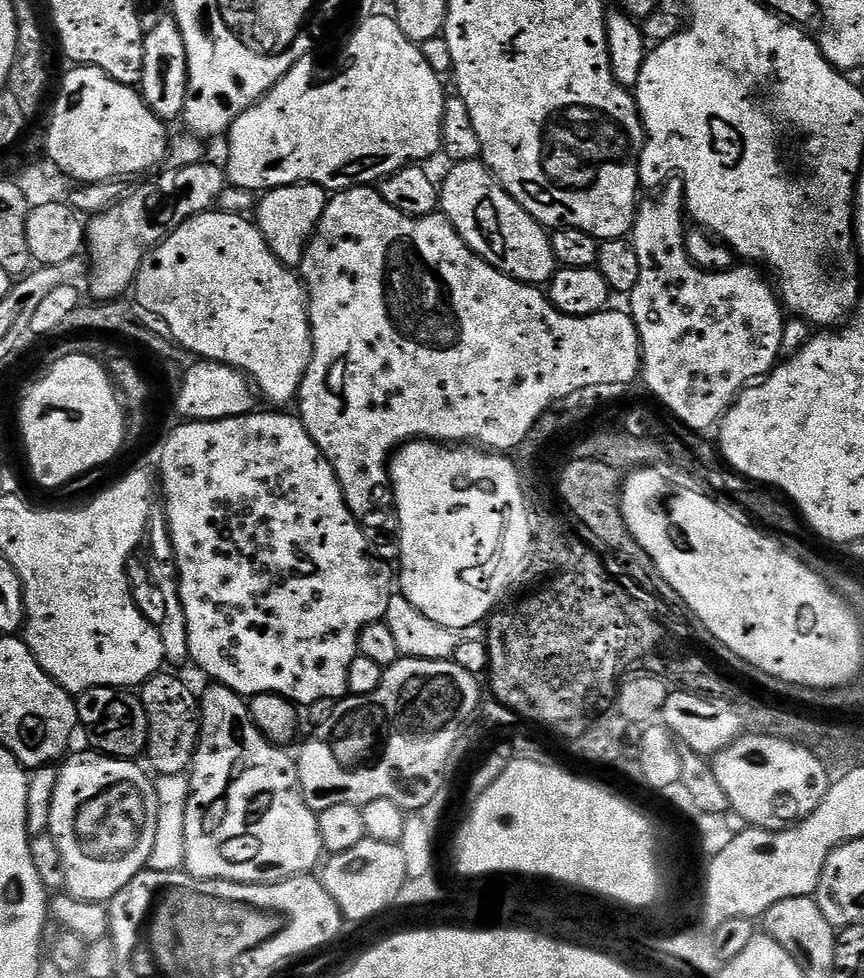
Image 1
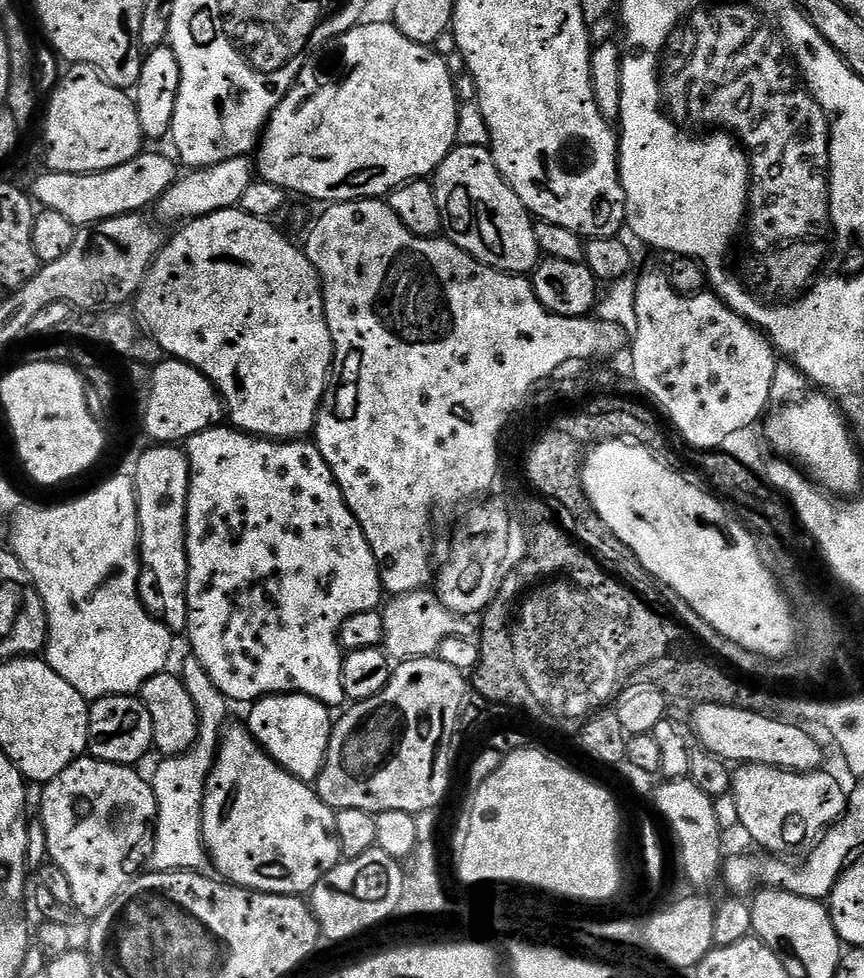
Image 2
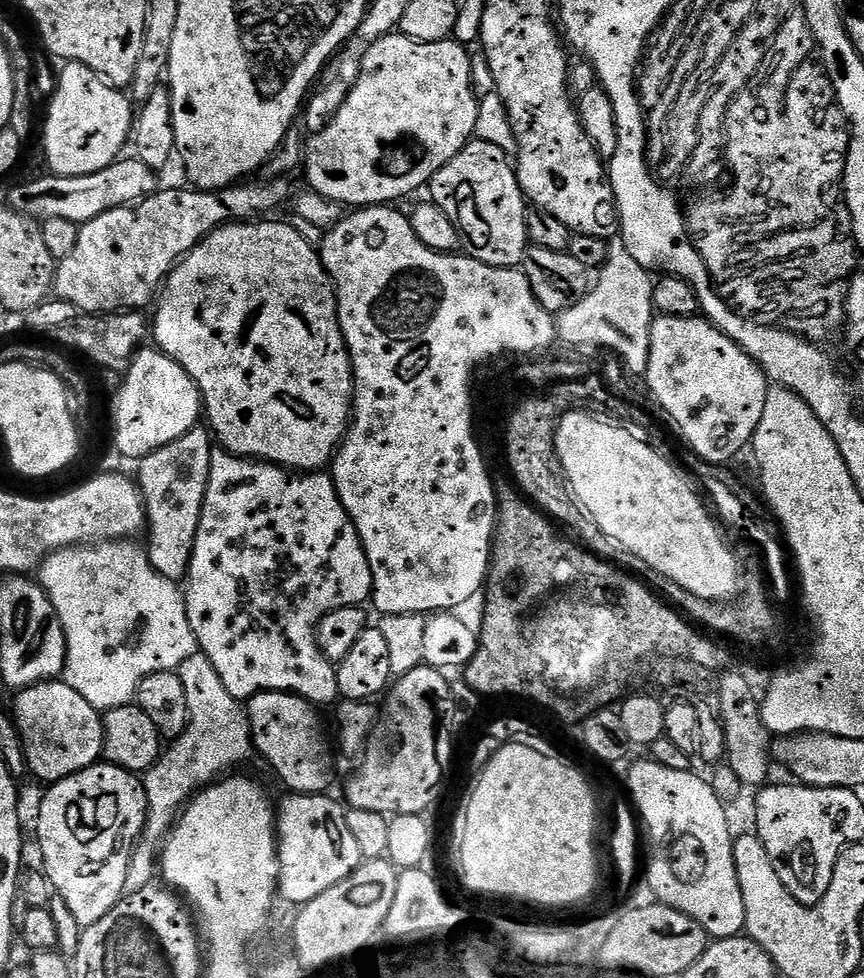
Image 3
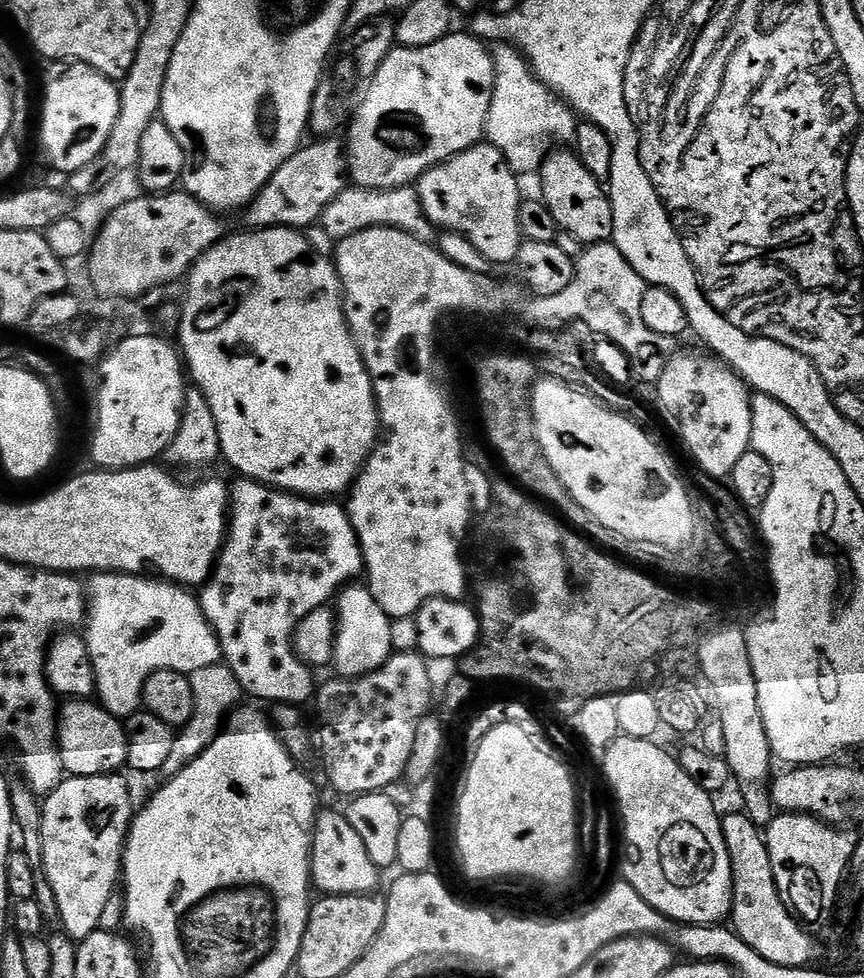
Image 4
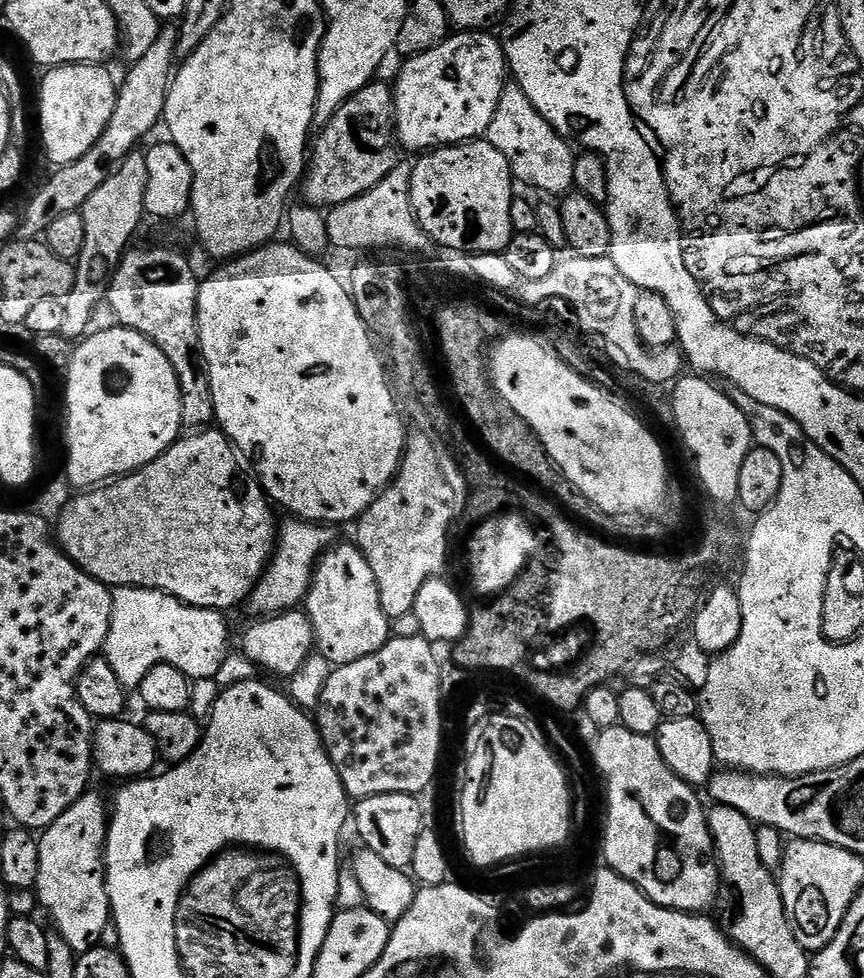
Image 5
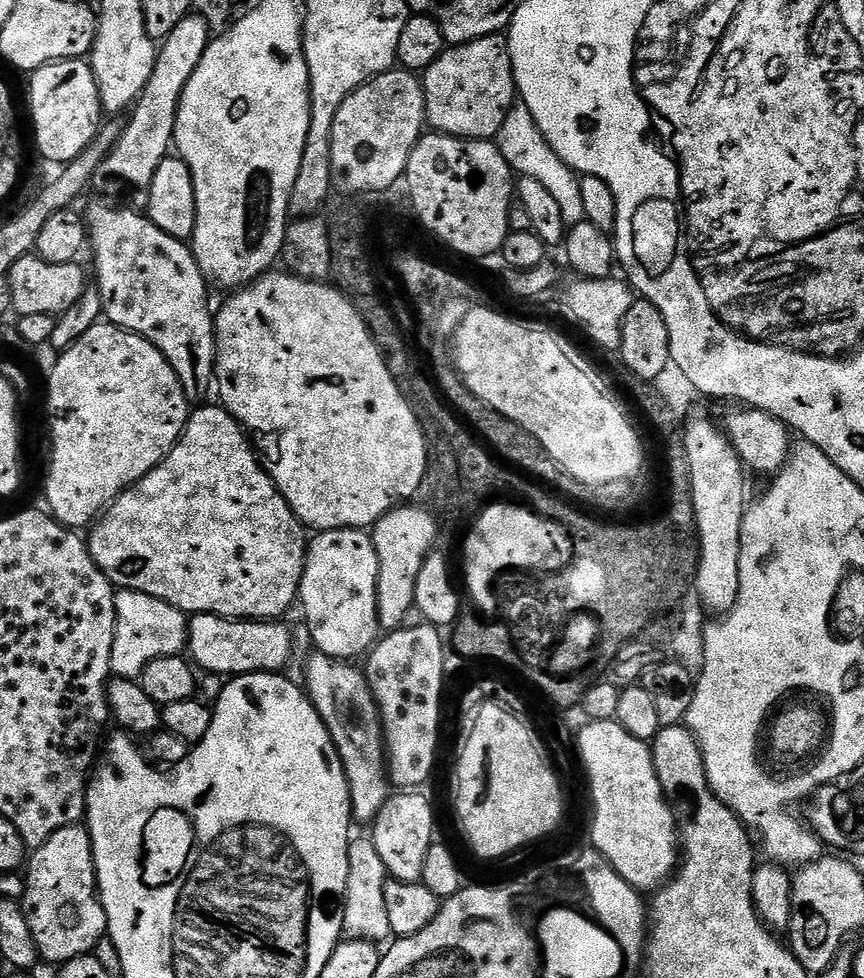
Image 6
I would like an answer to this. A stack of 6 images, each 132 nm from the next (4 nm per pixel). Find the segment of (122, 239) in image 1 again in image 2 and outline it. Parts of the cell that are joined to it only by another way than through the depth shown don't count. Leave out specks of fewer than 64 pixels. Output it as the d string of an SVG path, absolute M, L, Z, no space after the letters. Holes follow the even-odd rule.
M239 156L226 162L218 162L209 168L197 168L187 174L189 176L181 175L176 183L170 186L170 190L166 190L166 194L162 194L156 201L154 213L156 212L157 221L187 222L196 220L199 216L214 214L218 210L237 207L246 193L246 188L254 181L254 164L248 156Z

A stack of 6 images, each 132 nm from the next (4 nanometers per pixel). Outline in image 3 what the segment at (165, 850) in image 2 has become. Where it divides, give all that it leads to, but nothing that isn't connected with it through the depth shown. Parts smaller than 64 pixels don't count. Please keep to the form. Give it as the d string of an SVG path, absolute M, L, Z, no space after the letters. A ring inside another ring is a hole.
M202 651L186 658L178 669L182 686L186 686L188 725L182 735L171 741L161 751L159 760L143 773L142 783L148 799L148 813L144 830L136 847L132 850L130 866L126 866L125 893L137 892L153 883L158 872L158 861L162 845L172 831L181 812L189 800L210 784L215 784L225 774L231 773L248 755L253 755L251 724L245 705L222 686L218 670Z

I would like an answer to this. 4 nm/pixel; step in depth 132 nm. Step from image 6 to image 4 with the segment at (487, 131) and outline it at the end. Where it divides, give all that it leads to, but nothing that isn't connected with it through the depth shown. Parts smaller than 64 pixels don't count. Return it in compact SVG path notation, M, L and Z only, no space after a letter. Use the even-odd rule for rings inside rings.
M449 34L443 36L438 42L421 48L402 48L396 46L382 62L381 68L367 81L368 93L360 104L360 109L355 109L350 123L347 125L348 140L346 139L346 172L351 183L358 188L387 189L398 188L404 185L415 185L424 173L429 172L437 164L444 163L452 156L465 152L468 148L474 148L485 139L484 127L486 126L486 114L490 114L490 98L494 90L494 62L492 53L486 47L483 39L475 40L472 36L456 36Z

